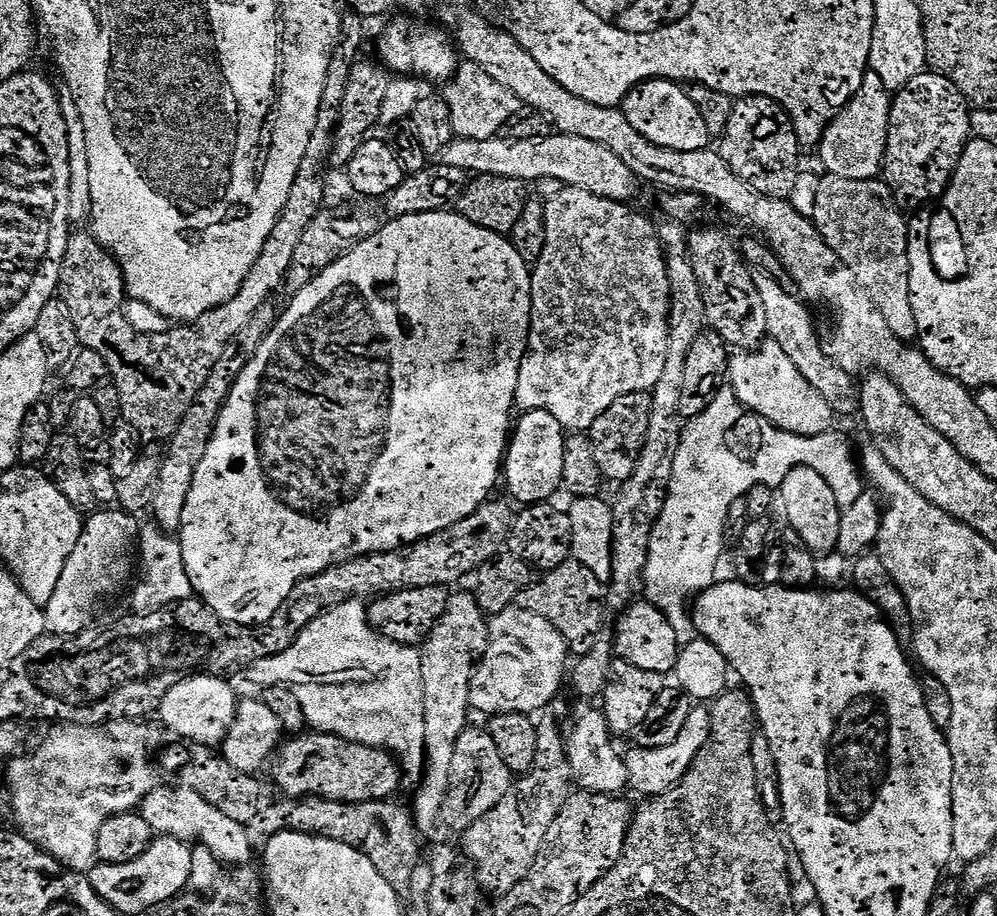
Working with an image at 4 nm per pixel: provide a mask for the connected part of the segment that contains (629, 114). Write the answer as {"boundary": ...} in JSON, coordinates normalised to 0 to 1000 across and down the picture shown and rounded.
{"boundary":[[[650,87],[639,92],[626,106],[624,121],[632,138],[652,155],[672,164],[704,164],[710,162],[710,135],[702,118],[685,100],[677,87]]]}

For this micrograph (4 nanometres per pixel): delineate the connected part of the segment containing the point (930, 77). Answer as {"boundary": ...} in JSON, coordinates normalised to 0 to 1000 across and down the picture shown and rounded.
{"boundary":[[[928,76],[894,106],[891,119],[891,158],[887,160],[885,197],[911,223],[942,215],[954,195],[959,176],[973,152],[972,115],[966,103],[941,78]]]}

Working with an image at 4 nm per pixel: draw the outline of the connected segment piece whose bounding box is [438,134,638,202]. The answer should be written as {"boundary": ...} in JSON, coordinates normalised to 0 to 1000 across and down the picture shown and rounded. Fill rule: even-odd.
{"boundary":[[[496,146],[486,153],[455,151],[439,167],[440,178],[477,192],[498,192],[523,199],[530,197],[559,197],[559,202],[588,207],[597,214],[623,221],[633,219],[638,210],[640,193],[636,191],[608,159],[592,155],[592,151],[540,146],[537,151],[507,153]]]}

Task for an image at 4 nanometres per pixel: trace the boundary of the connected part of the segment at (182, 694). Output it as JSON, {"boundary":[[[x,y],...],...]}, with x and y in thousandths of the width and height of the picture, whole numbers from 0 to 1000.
{"boundary":[[[202,736],[177,742],[173,752],[160,764],[160,786],[174,799],[174,805],[185,810],[217,814],[227,800],[227,791],[239,776],[239,763],[233,751],[220,738]]]}

